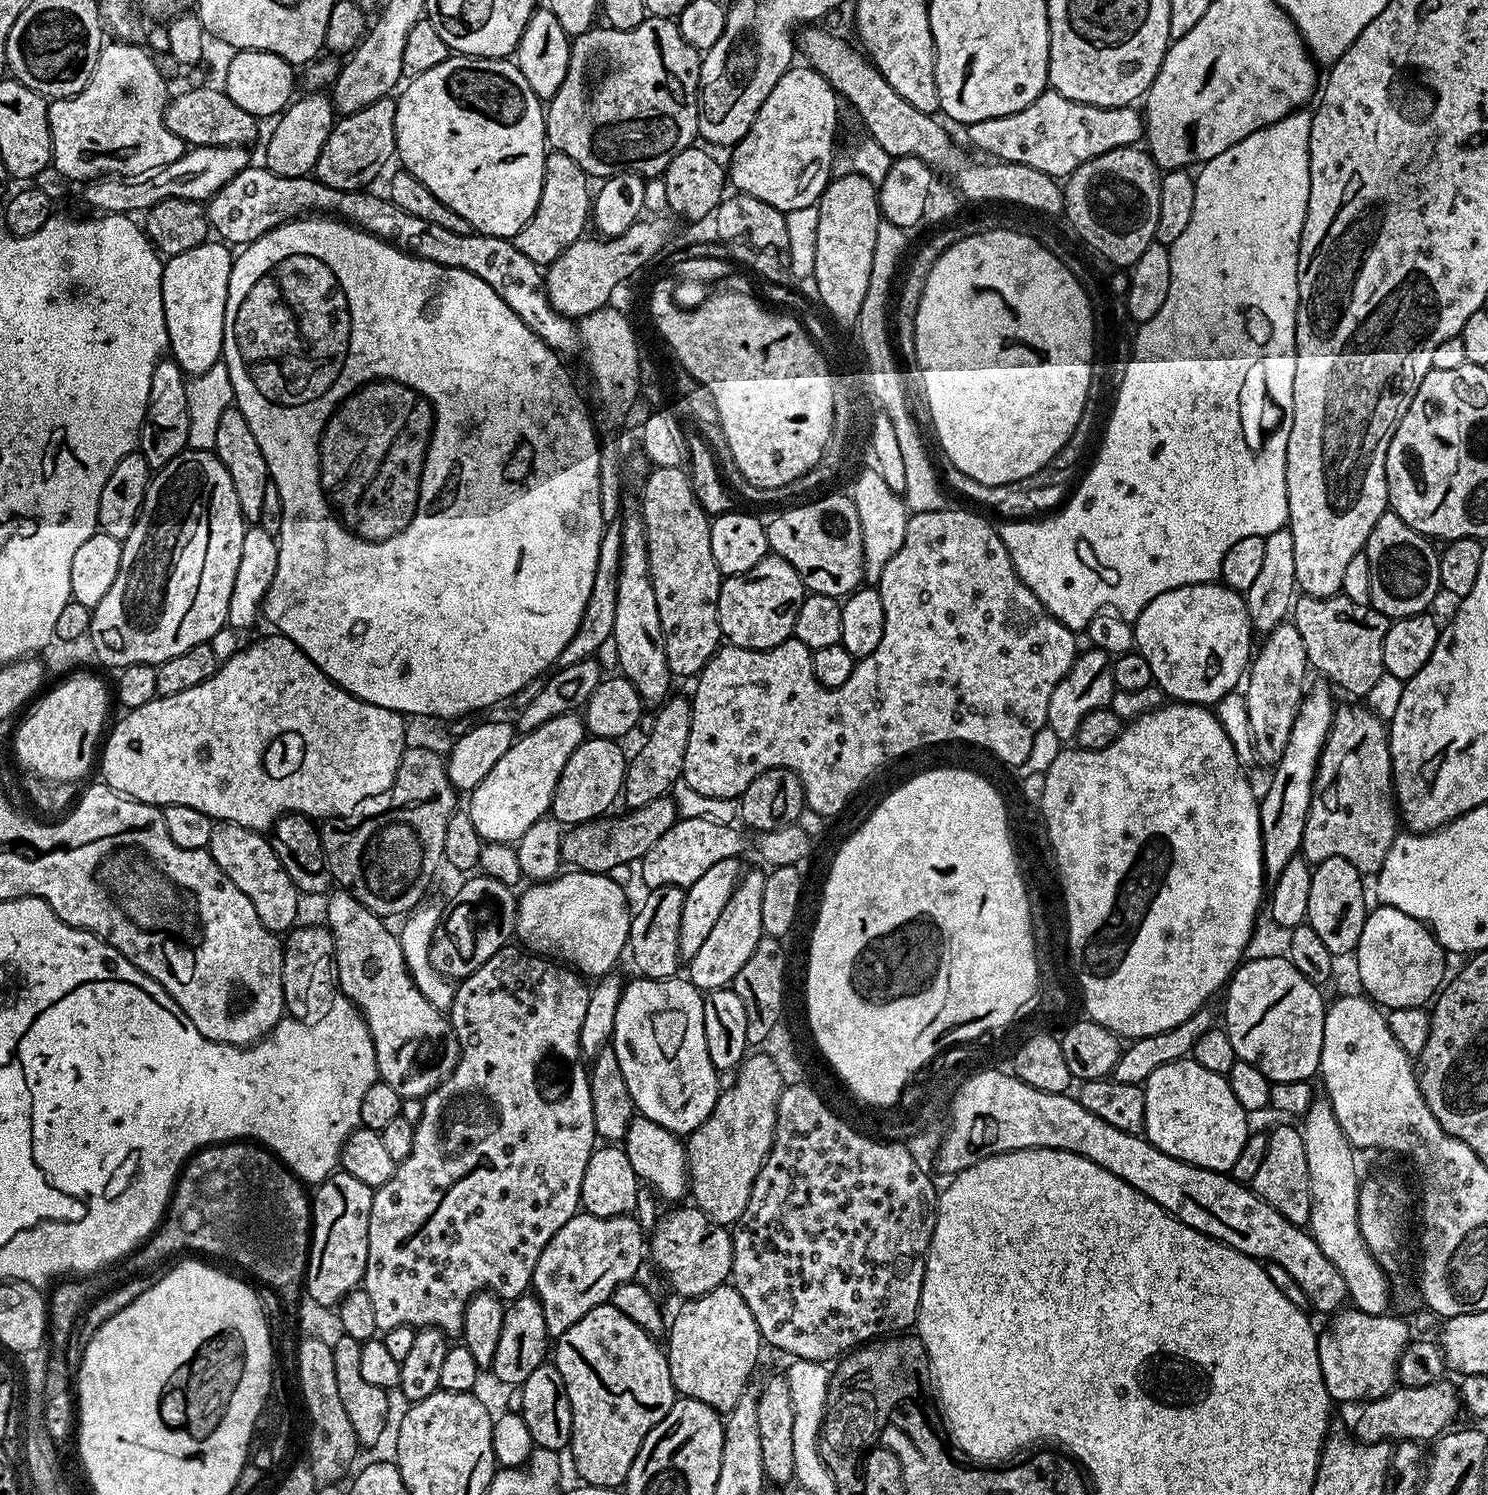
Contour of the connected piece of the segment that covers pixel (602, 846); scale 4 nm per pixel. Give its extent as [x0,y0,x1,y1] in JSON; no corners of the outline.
[561,795,678,874]

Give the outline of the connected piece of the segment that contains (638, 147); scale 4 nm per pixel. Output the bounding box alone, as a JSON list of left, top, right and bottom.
[544,16,702,178]

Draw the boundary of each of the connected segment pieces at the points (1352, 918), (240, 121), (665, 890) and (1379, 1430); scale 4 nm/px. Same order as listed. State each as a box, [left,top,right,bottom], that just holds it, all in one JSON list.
[[1307,858,1369,958],[164,88,257,146],[627,885,685,980],[1355,1379,1462,1444]]

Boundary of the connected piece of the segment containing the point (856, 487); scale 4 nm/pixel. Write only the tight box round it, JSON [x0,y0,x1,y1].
[850,470,908,582]

